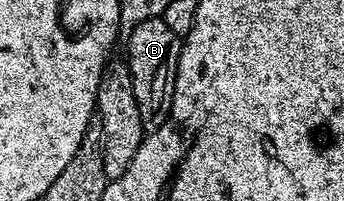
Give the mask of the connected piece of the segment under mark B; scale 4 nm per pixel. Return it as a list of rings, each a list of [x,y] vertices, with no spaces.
[[[163,17],[142,20],[142,24],[131,27],[127,34],[126,61],[130,76],[134,80],[134,100],[138,100],[138,116],[142,116],[145,134],[152,134],[160,130],[170,116],[182,39],[174,36],[170,28],[166,28]]]

